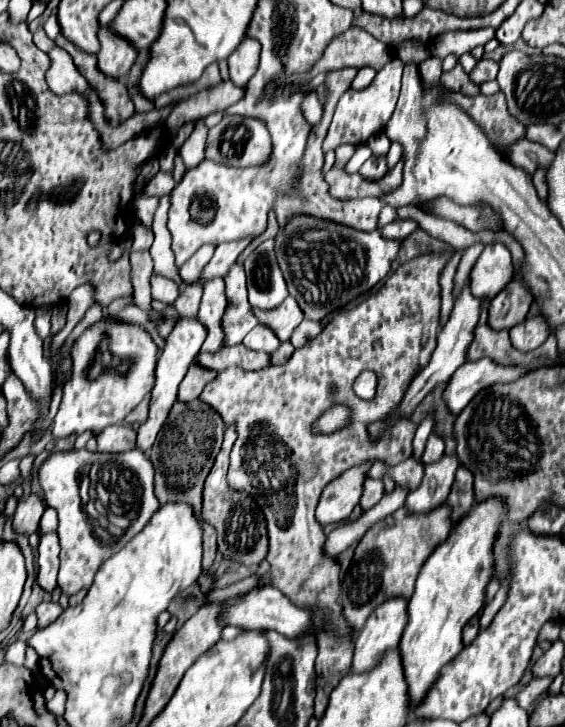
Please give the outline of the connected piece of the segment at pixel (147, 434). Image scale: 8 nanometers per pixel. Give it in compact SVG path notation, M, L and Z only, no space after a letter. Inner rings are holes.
M180 318L178 324L174 326L174 330L170 332L170 336L166 340L166 346L162 350L162 356L160 356L160 360L156 364L156 384L152 388L150 414L148 414L148 420L138 430L138 448L142 452L146 452L146 450L152 448L152 444L156 440L156 434L160 432L160 428L162 428L162 424L164 424L170 408L172 408L172 404L176 402L178 386L184 380L184 376L186 376L192 360L196 358L196 354L198 354L202 342L204 342L204 338L206 338L206 332L204 332L204 326L200 324L198 318Z

